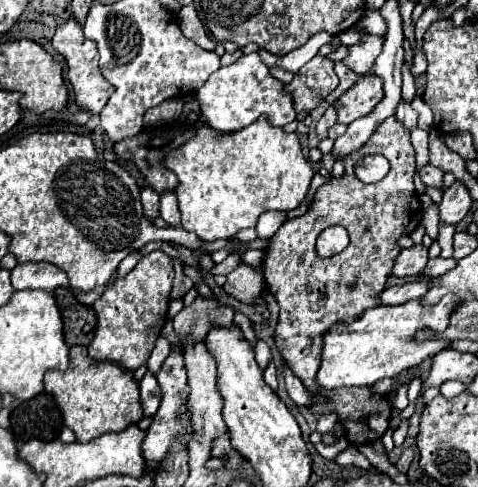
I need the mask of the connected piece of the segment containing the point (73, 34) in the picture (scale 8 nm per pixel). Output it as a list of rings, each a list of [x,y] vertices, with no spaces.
[[[70,18],[66,24],[62,24],[54,38],[52,38],[52,46],[58,54],[62,54],[66,58],[66,64],[68,64],[68,80],[74,88],[74,96],[76,96],[76,104],[92,114],[100,114],[100,110],[106,106],[108,98],[112,96],[112,90],[114,86],[100,74],[98,70],[98,50],[96,50],[96,44],[94,42],[88,42],[84,38],[84,32],[82,32],[82,26]]]

